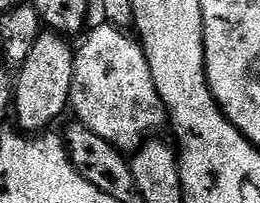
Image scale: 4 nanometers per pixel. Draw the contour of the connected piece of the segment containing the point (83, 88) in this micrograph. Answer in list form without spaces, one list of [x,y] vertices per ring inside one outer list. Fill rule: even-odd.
[[[110,23],[96,25],[90,31],[82,38],[83,46],[75,49],[70,112],[75,112],[78,124],[89,127],[93,135],[101,135],[120,153],[134,154],[148,135],[158,134],[155,132],[168,124],[167,109],[157,95],[138,40]]]

